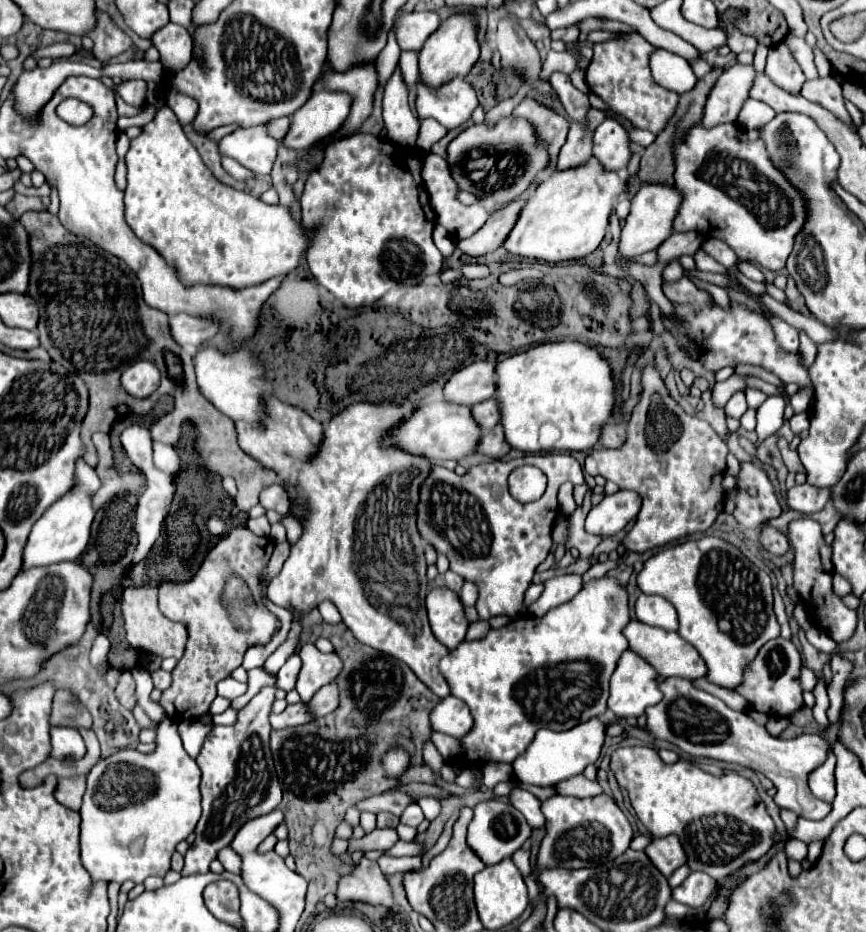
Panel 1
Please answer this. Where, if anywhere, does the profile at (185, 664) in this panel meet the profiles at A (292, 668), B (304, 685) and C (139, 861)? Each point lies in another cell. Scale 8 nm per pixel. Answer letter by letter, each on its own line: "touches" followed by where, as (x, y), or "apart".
A: apart
B: apart
C: touches (171, 719)

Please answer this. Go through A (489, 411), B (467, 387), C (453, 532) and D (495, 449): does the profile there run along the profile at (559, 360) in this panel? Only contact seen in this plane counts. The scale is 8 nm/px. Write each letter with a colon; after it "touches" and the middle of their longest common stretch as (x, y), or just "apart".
A: touches (498, 408)
B: touches (495, 380)
C: touches (563, 450)
D: touches (504, 437)

